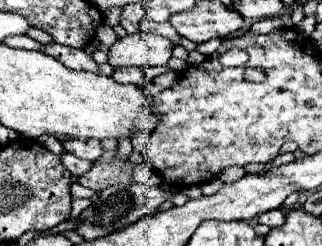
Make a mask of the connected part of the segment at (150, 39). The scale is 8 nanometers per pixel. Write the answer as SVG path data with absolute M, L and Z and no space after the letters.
M137 32L119 38L107 52L109 64L119 66L165 66L171 58L173 44L157 34Z

